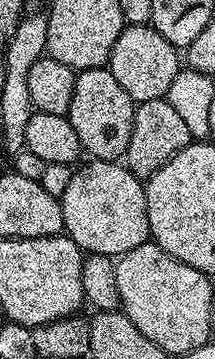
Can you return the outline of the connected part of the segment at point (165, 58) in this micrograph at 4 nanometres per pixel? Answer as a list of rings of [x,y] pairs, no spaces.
[[[149,24],[145,26],[124,25],[121,36],[117,36],[117,44],[113,44],[113,52],[109,69],[113,80],[129,92],[132,102],[138,104],[145,100],[166,98],[169,84],[173,84],[173,76],[181,68],[180,51],[161,32],[157,32]]]

